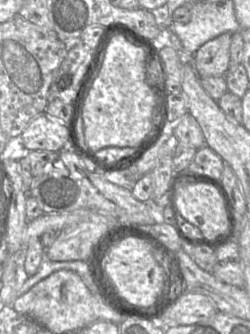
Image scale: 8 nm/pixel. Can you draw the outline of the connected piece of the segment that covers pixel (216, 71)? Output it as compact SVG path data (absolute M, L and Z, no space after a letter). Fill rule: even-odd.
M223 33L194 53L194 68L199 76L224 77L230 66L230 42L231 34Z

